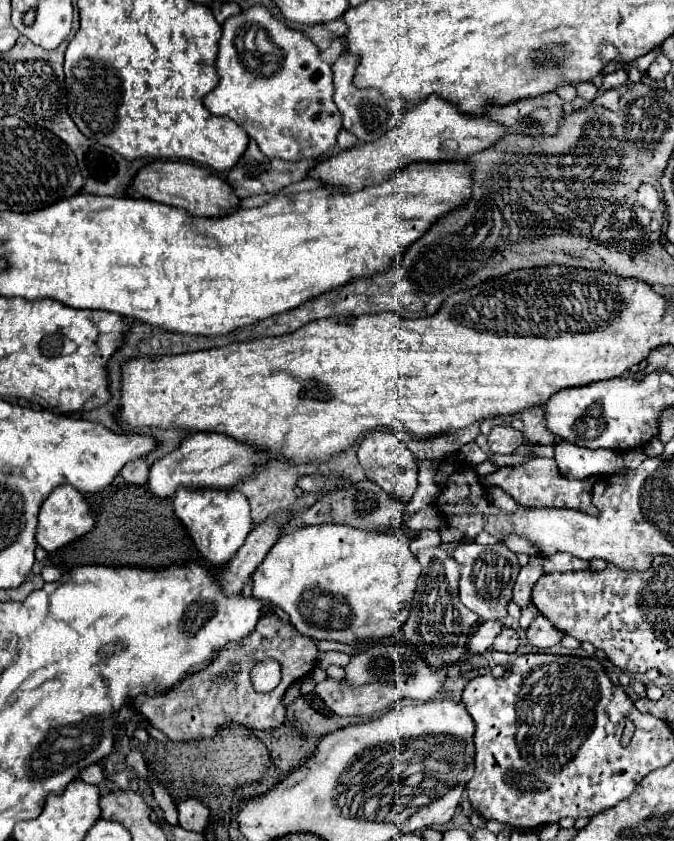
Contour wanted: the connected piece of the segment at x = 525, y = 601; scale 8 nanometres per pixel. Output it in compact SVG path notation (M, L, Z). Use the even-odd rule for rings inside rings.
M532 556L530 562L520 568L520 574L514 584L514 596L512 596L512 602L516 602L520 608L530 606L532 602L530 594L532 594L534 582L542 576L542 560L544 560L542 556Z

